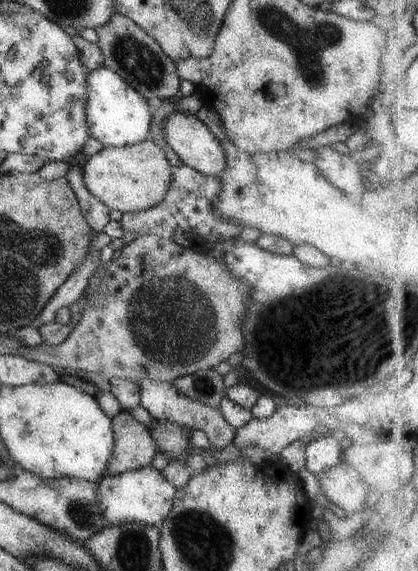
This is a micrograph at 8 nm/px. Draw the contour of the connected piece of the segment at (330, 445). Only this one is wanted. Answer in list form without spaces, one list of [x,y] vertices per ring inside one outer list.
[[[330,436],[312,439],[304,446],[305,467],[312,474],[322,474],[341,460],[340,444]]]

